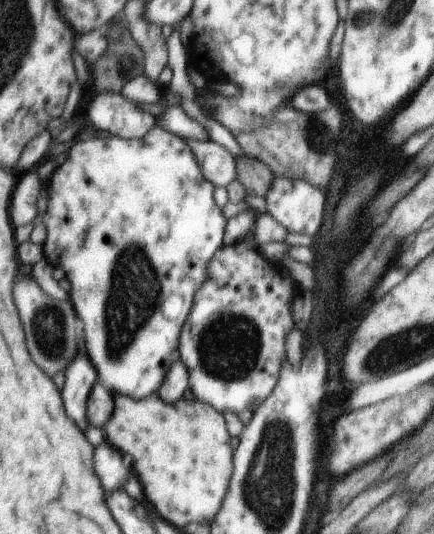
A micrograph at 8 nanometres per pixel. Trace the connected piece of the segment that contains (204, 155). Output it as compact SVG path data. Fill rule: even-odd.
M211 139L185 140L199 158L205 177L217 187L230 186L239 178L236 156L232 152Z

